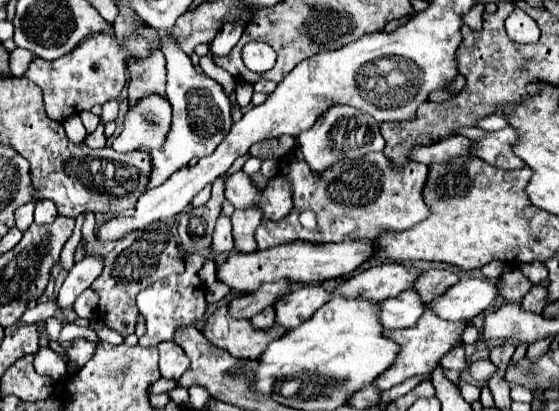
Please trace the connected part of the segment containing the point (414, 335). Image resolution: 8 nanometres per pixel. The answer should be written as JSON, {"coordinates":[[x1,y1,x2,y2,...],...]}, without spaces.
{"coordinates":[[424,312,418,320,416,326,412,328,402,328,402,330,386,330,384,334,390,336,392,340,396,340,400,344,400,354,396,358,396,362,380,376,376,378,376,386,380,390,390,390,398,384,402,384,408,378,414,376,422,376,422,374,430,374,432,370,436,370,436,366,440,364,440,358,444,354,448,354,452,348,456,348,456,344,462,344,462,334,464,330,470,326,470,320,462,320,460,324,456,322,448,322,448,320,440,320,438,316,432,316,432,312]]}

